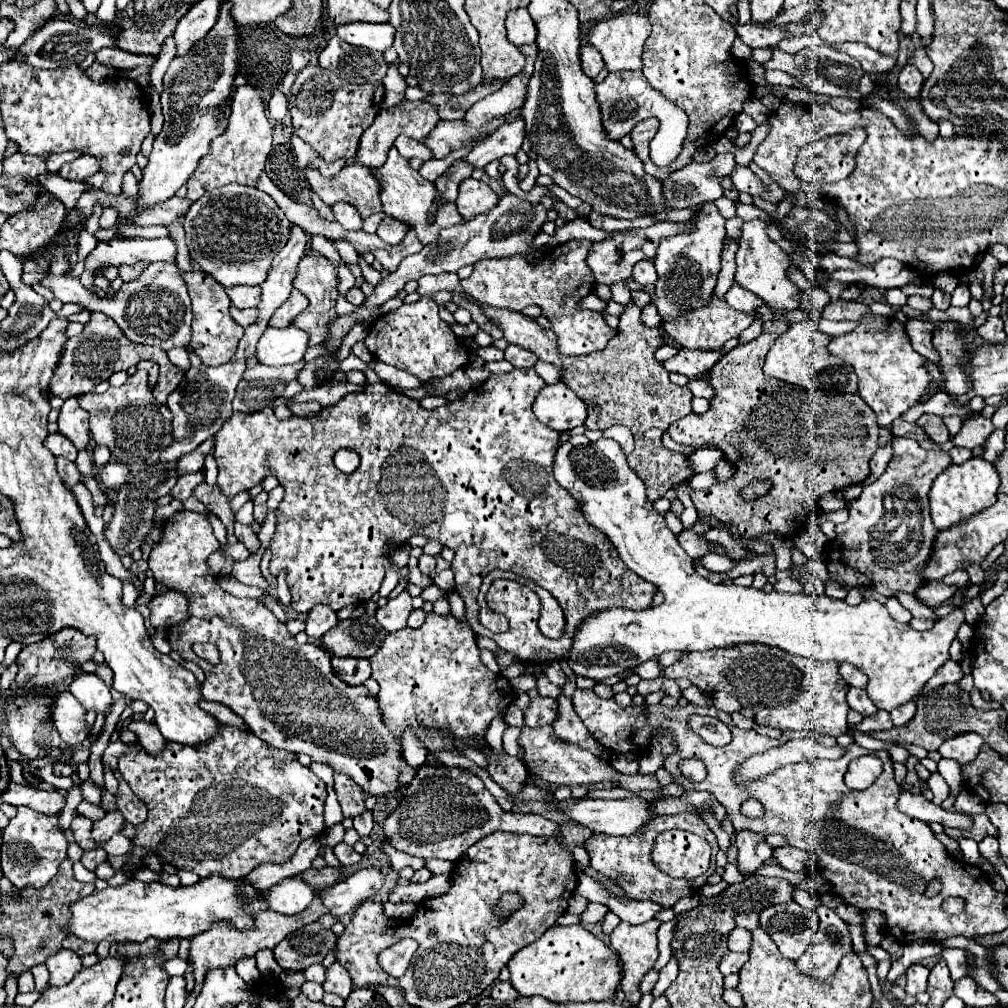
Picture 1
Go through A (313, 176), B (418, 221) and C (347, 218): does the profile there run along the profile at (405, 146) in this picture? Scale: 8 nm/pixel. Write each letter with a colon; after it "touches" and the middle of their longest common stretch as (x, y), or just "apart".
A: apart
B: touches (400, 153)
C: apart

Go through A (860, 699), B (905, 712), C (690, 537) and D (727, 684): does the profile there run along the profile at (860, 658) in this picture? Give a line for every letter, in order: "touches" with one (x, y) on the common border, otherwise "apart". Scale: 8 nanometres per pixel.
A: touches (870, 698)
B: touches (901, 704)
C: touches (684, 550)
D: touches (766, 645)

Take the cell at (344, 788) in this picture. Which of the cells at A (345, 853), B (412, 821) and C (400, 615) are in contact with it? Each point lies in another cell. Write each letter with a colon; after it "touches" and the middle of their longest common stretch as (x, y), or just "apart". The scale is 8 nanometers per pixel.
A: apart
B: apart
C: apart

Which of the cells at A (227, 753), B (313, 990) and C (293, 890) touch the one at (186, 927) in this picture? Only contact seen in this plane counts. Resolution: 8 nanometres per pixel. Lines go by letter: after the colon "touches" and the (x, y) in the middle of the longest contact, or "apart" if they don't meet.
A: touches (222, 875)
B: apart
C: touches (264, 901)

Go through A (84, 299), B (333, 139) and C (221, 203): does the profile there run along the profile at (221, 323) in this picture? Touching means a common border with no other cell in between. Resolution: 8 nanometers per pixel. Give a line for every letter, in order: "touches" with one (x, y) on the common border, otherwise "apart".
A: touches (191, 306)
B: apart
C: touches (210, 276)

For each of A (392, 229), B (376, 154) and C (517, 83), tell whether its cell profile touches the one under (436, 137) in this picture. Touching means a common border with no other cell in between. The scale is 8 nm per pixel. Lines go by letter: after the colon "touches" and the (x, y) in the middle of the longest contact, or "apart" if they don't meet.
A: apart
B: touches (430, 132)
C: touches (483, 126)

